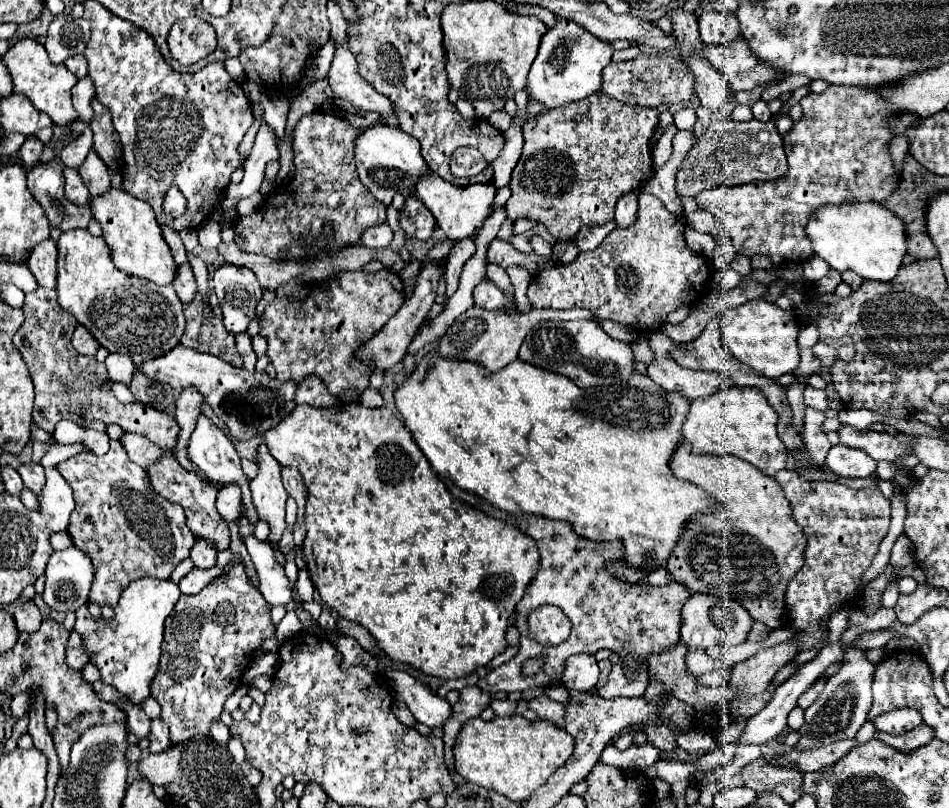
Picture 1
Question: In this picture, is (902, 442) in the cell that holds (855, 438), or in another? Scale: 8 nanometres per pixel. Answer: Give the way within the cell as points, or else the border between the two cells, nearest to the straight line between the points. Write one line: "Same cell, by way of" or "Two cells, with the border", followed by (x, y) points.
Same cell, by way of (883, 451), (902, 445)

